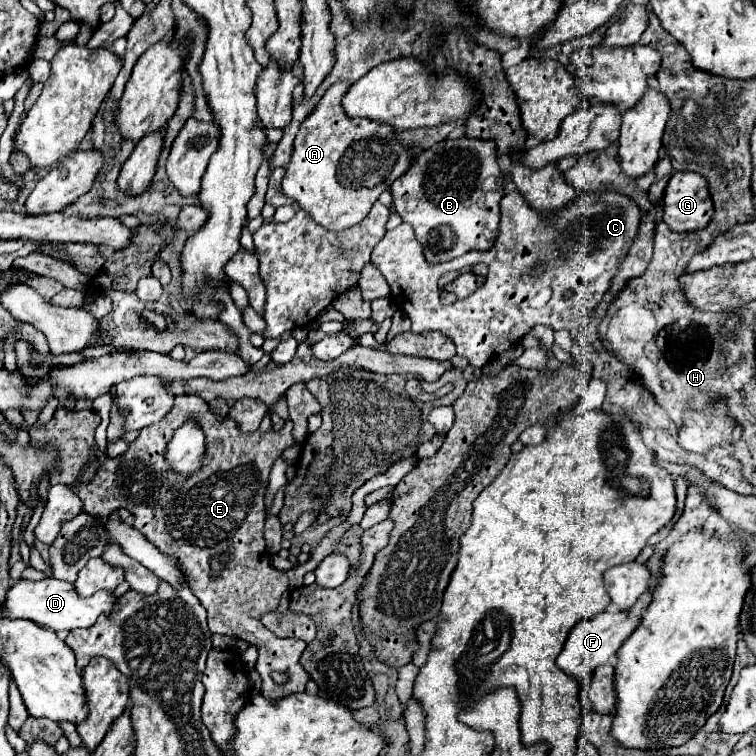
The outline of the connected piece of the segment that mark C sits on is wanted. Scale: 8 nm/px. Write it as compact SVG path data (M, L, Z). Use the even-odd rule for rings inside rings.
M516 189L502 197L500 211L502 221L498 239L494 247L484 253L470 251L458 259L432 267L424 261L420 243L416 241L412 227L408 223L400 223L396 229L386 231L384 239L372 251L372 263L380 269L380 273L388 281L396 305L404 311L404 315L408 315L412 323L412 333L422 331L444 333L456 345L458 355L470 359L470 365L474 367L484 367L490 359L512 349L534 325L548 325L552 329L572 331L576 327L582 327L584 321L588 323L594 315L594 309L602 303L604 293L610 289L610 281L618 273L624 257L628 255L630 245L638 237L642 215L638 203L632 201L630 197L614 191L590 191L590 189L580 191L570 205L552 213L548 223L546 217L536 209L532 209L522 197L522 193ZM474 263L488 265L488 275L486 281L480 285L480 289L476 289L468 299L456 301L452 305L442 305L438 291L438 279L442 277L442 273L460 271L462 267L470 267Z

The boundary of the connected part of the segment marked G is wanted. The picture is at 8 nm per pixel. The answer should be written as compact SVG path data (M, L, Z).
M678 171L664 191L664 223L672 231L698 231L712 221L708 183L700 173Z

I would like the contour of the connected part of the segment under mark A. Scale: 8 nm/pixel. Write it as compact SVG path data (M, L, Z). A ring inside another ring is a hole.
M334 83L320 99L314 113L302 123L290 165L282 181L286 197L294 199L318 225L328 231L342 231L360 223L372 203L412 165L408 147L400 145L394 129L370 119L350 119L344 115L342 97L350 83ZM404 155L402 165L398 159ZM398 165L398 167L396 167Z

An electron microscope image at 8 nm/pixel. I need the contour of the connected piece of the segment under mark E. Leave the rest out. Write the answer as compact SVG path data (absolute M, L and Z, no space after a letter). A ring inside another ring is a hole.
M176 395L176 403L174 403L172 411L168 413L168 417L156 425L144 427L140 431L140 437L132 443L132 447L126 453L118 455L116 459L104 455L98 449L98 445L94 441L96 421L98 421L98 413L92 409L66 411L64 407L58 407L52 421L48 421L42 427L28 427L28 433L30 433L32 441L36 441L36 445L52 443L60 449L60 473L56 473L52 477L52 483L62 483L62 485L72 487L76 491L76 495L82 499L84 511L88 511L90 515L110 515L116 509L128 509L134 515L132 525L140 533L144 533L158 549L168 553L168 557L174 557L178 561L182 573L190 581L190 589L194 591L194 595L200 599L200 603L208 611L210 631L222 633L222 635L234 635L238 639L252 643L258 649L260 665L256 663L256 669L262 675L262 681L264 681L262 695L268 701L278 701L282 697L292 695L292 685L296 685L296 687L300 687L300 691L304 691L304 685L310 677L300 665L300 653L304 651L306 643L298 641L298 639L280 639L270 629L266 629L258 619L264 611L274 611L282 593L288 589L286 573L282 573L270 565L270 553L266 551L262 529L264 529L264 519L266 519L264 493L268 487L270 467L276 461L276 457L282 455L284 449L296 445L296 441L292 437L292 421L286 421L286 425L280 431L270 429L268 433L260 433L260 431L244 433L236 427L236 423L230 417L220 417L220 415L212 413L204 399L200 399L196 395ZM190 417L200 425L200 429L206 435L206 453L202 459L202 467L196 473L190 473L184 477L168 465L164 451L166 451L166 445L172 439L174 431L180 425L184 425L184 421L188 421ZM90 451L98 459L96 475L90 483L78 485L80 471L84 469L84 461L90 457ZM272 671L286 673L290 677L290 681L286 685L278 687L270 677Z

